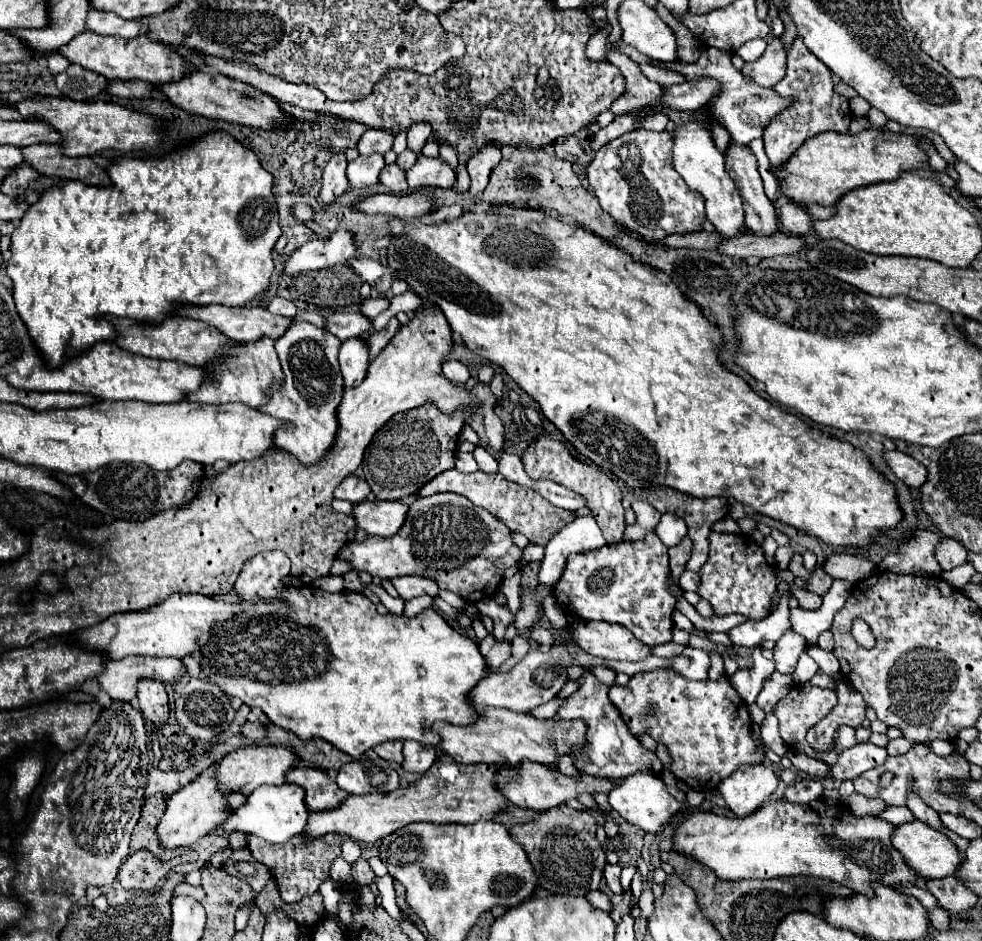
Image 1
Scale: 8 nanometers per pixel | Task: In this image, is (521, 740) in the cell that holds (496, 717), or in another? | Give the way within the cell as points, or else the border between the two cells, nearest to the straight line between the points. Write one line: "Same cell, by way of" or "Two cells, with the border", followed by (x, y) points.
Same cell, by way of (504, 729)

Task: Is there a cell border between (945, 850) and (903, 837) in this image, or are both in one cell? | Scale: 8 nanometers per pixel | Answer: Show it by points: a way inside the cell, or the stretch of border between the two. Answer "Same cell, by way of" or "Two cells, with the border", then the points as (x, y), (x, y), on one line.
Same cell, by way of (908, 848)

